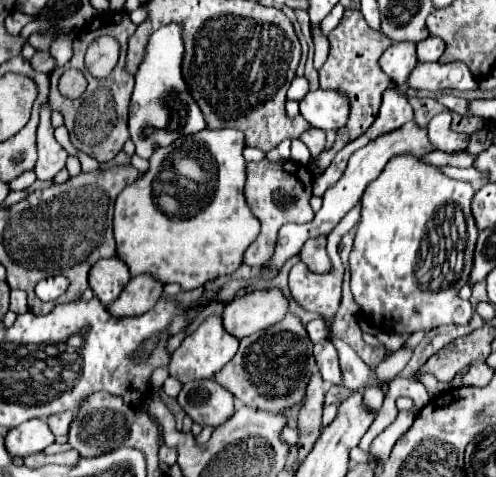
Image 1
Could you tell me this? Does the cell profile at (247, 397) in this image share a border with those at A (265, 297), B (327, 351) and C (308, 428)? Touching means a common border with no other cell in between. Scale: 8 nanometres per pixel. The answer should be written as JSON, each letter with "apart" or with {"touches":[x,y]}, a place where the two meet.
{"A":{"touches":[265,328]},"B":{"touches":[314,357]},"C":{"touches":[307,385]}}

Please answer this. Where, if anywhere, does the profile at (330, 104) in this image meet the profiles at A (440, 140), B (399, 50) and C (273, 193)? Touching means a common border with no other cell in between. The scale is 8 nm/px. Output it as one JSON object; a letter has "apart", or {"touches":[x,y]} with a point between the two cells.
{"A":"apart","B":"apart","C":"apart"}

